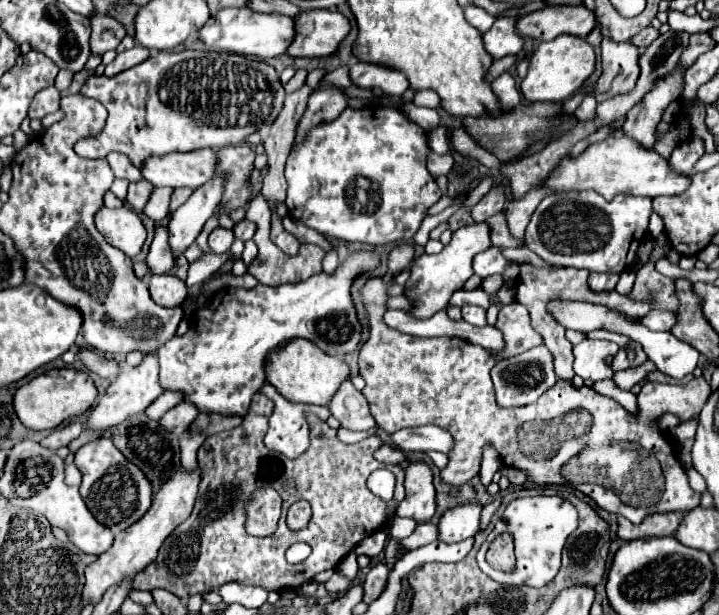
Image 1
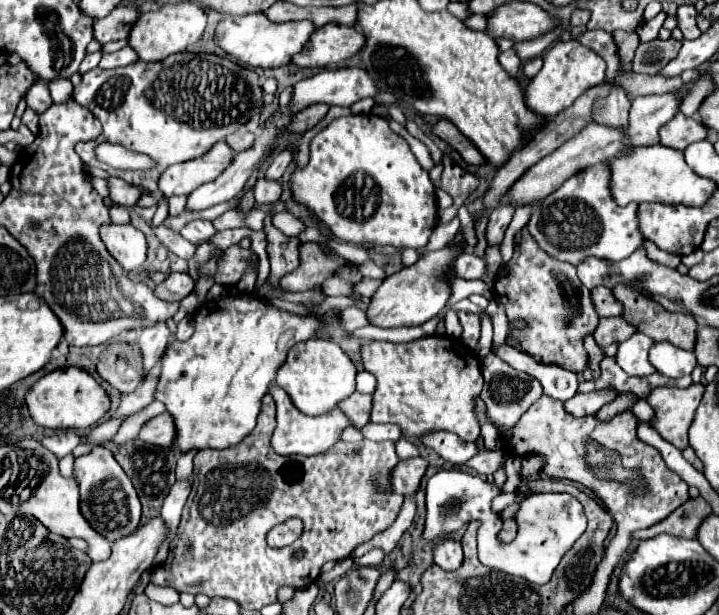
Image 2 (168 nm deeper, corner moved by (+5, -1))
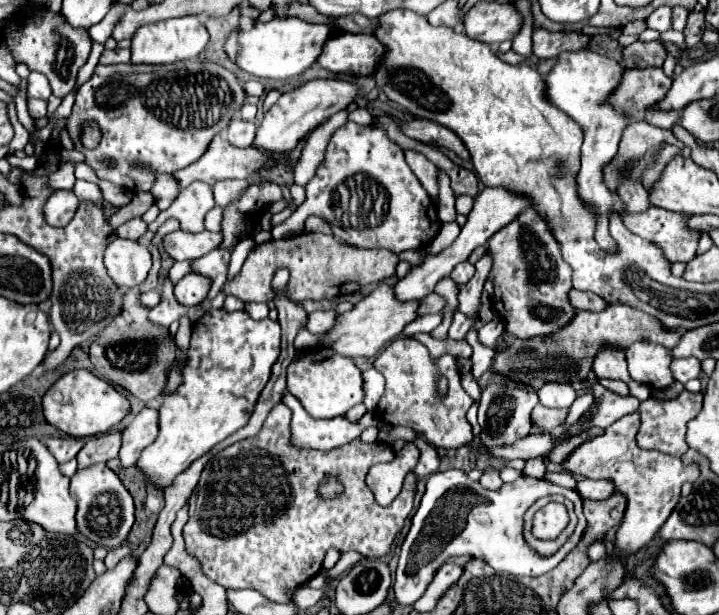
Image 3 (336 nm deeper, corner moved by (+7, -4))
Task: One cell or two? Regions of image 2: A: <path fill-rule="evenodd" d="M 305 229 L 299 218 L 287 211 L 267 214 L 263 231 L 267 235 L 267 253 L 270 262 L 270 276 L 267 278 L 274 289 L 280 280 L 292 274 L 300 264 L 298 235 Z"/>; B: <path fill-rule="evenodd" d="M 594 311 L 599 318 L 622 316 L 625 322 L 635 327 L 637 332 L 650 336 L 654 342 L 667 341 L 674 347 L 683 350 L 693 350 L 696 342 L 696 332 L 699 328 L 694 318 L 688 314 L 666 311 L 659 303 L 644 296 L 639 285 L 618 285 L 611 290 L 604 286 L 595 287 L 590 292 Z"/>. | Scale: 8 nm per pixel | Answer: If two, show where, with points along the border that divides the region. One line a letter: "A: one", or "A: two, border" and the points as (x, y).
A: two, border (273, 213), (271, 217), (272, 225), (284, 234), (292, 235), (296, 238)
B: two, border (613, 290), (612, 293), (621, 304), (621, 315)

